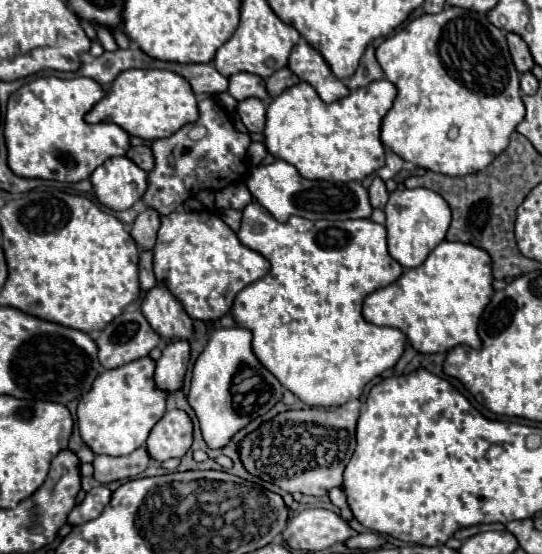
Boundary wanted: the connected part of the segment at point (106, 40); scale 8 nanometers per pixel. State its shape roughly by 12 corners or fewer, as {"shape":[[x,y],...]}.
{"shape":[[95,25],[98,40],[106,51],[119,48],[107,27]]}

